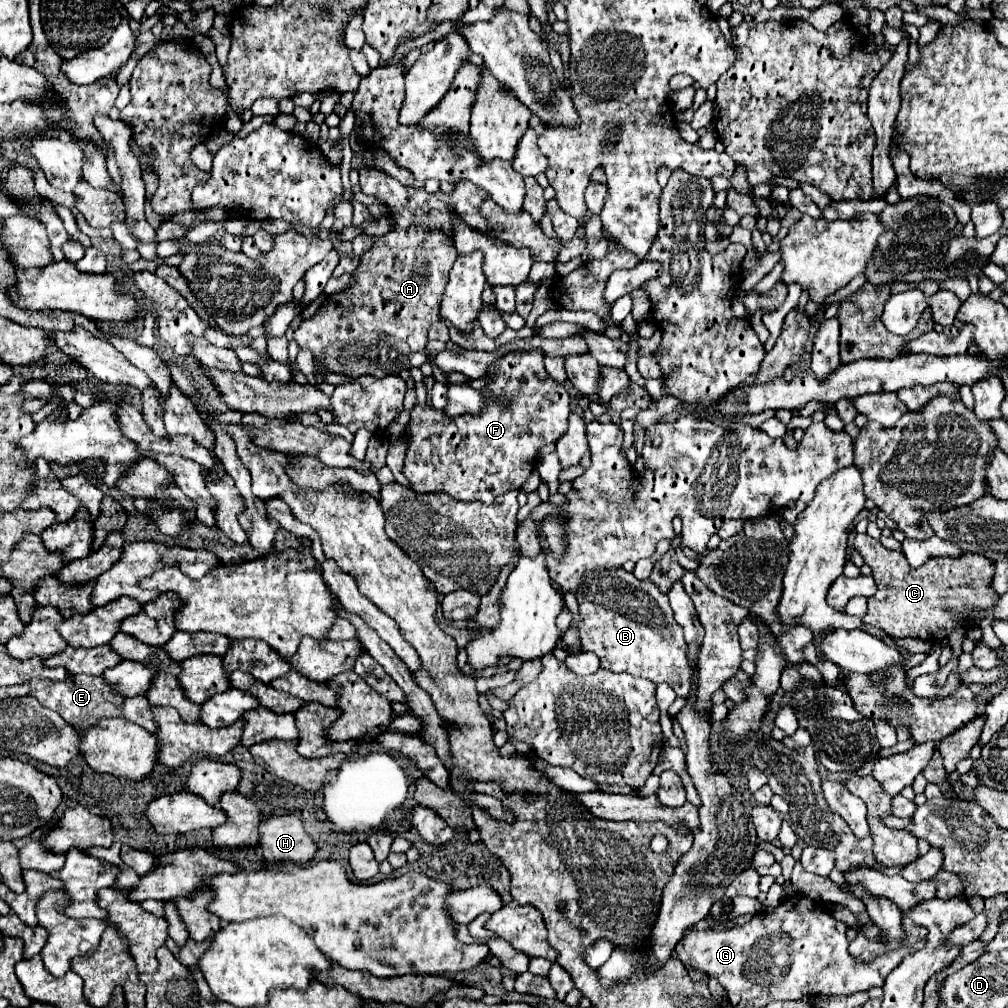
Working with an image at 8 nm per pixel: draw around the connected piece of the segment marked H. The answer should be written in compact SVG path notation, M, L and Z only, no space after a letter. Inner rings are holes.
M290 814L262 820L260 846L270 864L306 864L318 848L302 822Z

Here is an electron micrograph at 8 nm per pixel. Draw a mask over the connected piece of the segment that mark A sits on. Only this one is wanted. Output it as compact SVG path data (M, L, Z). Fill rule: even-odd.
M360 168L358 174L362 192L378 196L378 200L388 206L390 216L394 218L394 230L378 236L374 246L360 258L352 286L340 294L328 296L316 316L304 320L294 334L296 344L302 350L312 352L314 378L320 384L328 370L324 368L324 362L318 360L318 354L324 354L332 344L338 344L338 348L354 344L364 332L384 332L404 340L412 352L426 348L428 328L438 320L448 270L458 256L452 240L452 212L460 214L470 228L490 238L498 238L516 248L528 246L536 262L556 262L556 252L562 248L562 242L548 238L526 210L516 214L504 212L504 208L500 208L482 188L468 180L456 182L452 194L428 194L424 188L404 186L374 168Z

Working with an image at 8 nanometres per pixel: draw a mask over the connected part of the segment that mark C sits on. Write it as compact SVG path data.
M856 534L854 548L872 568L878 586L878 592L868 598L868 610L862 616L862 622L874 624L894 638L920 638L936 644L948 638L956 628L958 614L962 614L964 622L976 622L976 616L980 622L990 616L992 608L1000 600L1000 594L992 588L994 562L980 554L964 552L956 558L938 556L930 558L920 568L910 568L904 556L894 558L892 550L886 550L880 540L870 538L868 534Z

